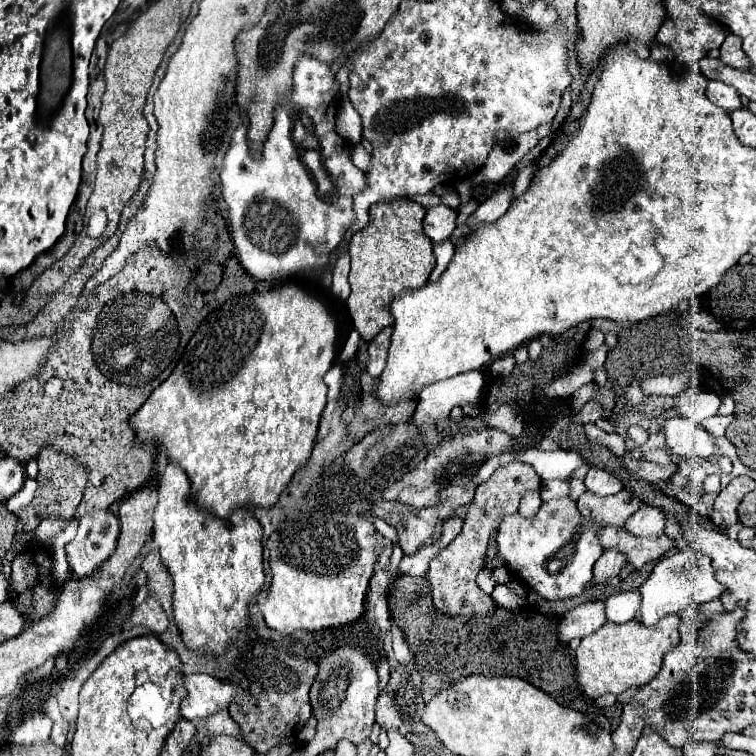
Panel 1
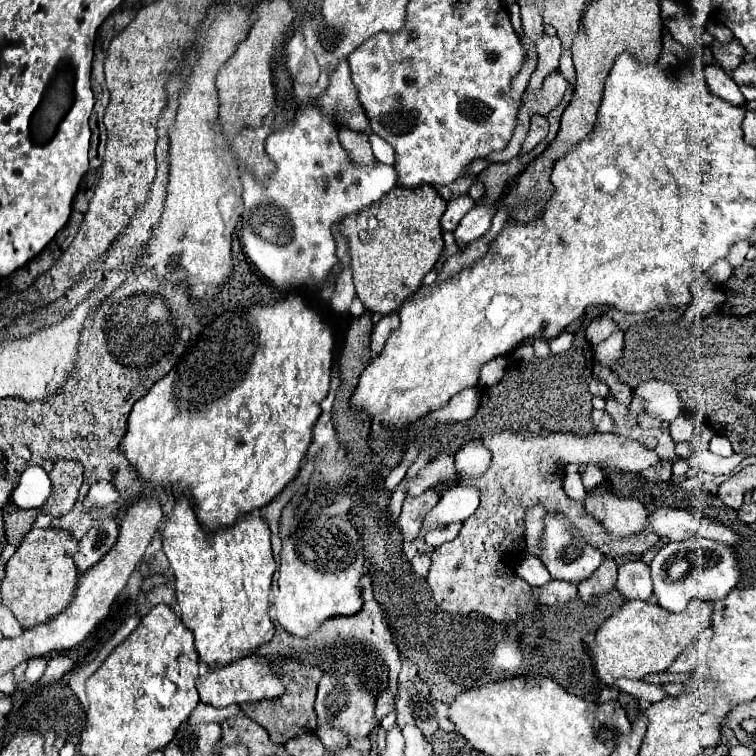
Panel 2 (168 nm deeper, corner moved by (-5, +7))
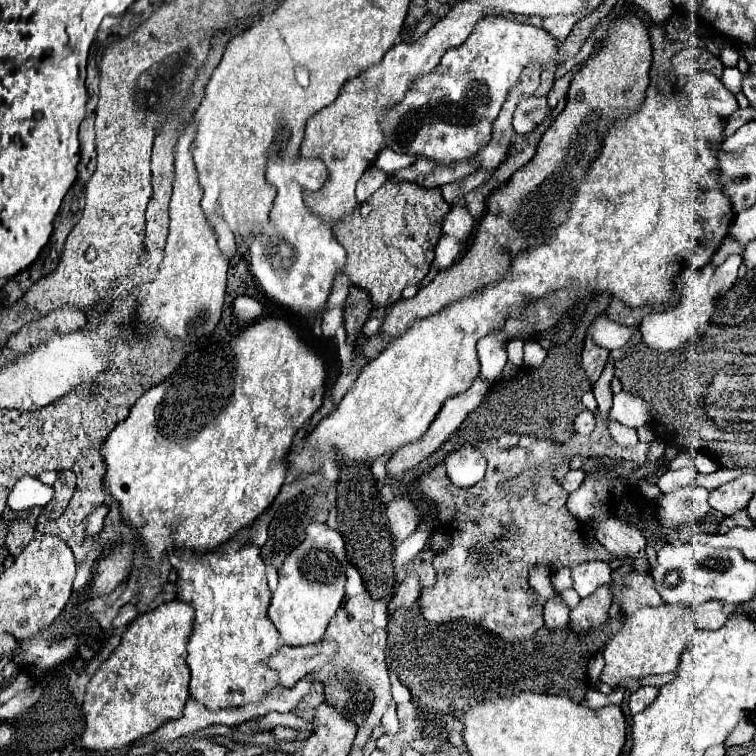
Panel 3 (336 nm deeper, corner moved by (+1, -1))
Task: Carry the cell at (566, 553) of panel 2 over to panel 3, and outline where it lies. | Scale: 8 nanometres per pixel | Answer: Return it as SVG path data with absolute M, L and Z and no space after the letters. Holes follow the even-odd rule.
M582 563L572 567L572 579L574 579L574 589L578 591L580 597L592 595L592 591L600 585L608 583L610 575L610 565L608 563Z

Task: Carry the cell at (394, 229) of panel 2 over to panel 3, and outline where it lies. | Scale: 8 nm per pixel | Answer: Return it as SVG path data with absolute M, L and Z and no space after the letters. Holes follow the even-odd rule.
M388 179L368 201L372 211L362 217L356 209L338 227L334 227L334 235L348 253L344 273L350 277L350 281L356 287L368 291L374 307L390 307L402 297L406 285L418 285L426 277L434 259L434 247L442 235L442 219L450 211L450 205L442 199L440 187L422 187L418 183L394 179Z

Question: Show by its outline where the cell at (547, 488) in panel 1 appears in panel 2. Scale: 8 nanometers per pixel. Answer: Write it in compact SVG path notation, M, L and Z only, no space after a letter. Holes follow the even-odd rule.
M572 473L564 475L564 491L568 497L572 499L578 499L578 501L584 501L584 495L586 495L586 487L582 483L582 479L578 479L578 475L574 477Z

